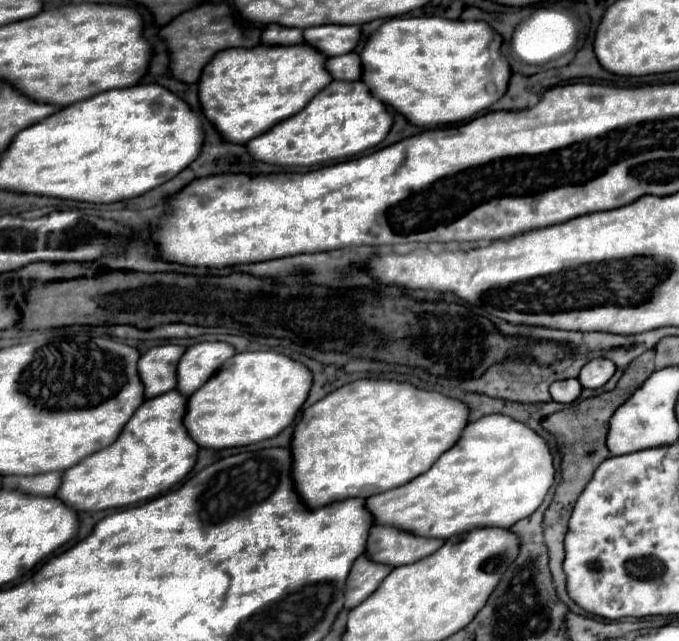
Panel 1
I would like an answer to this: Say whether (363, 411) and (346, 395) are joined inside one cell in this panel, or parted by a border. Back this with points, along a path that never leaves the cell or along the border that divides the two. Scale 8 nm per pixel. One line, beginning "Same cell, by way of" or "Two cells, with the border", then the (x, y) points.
Same cell, by way of (354, 406)

